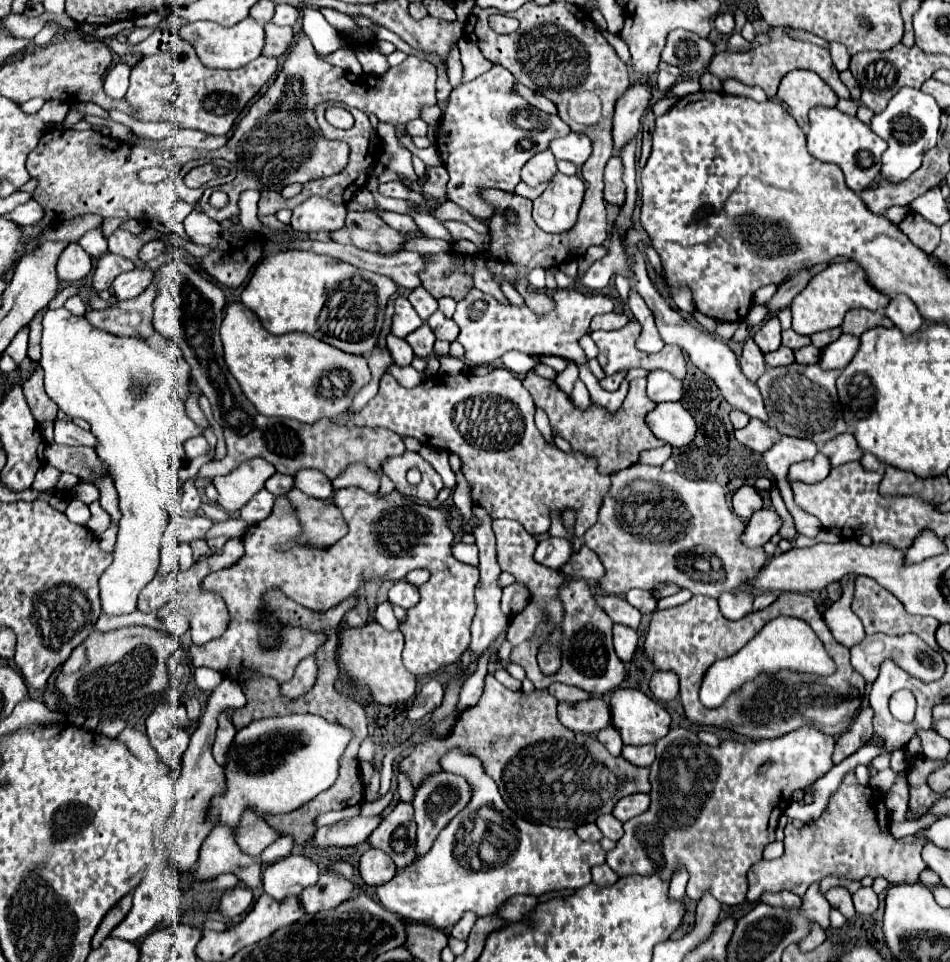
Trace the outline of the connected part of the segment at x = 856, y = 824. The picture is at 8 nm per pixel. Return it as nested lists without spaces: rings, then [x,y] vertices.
[[[848,773],[840,789],[830,797],[830,803],[818,821],[806,823],[802,829],[786,825],[784,833],[784,855],[774,861],[760,861],[748,871],[748,893],[746,901],[758,903],[760,895],[770,891],[778,893],[782,889],[802,897],[806,889],[832,875],[846,877],[850,881],[860,881],[862,877],[884,877],[892,885],[916,883],[920,871],[926,869],[920,851],[924,837],[914,843],[902,843],[894,839],[888,831],[890,823],[880,823],[880,805],[876,803],[876,791],[872,787],[862,787],[854,773]]]

